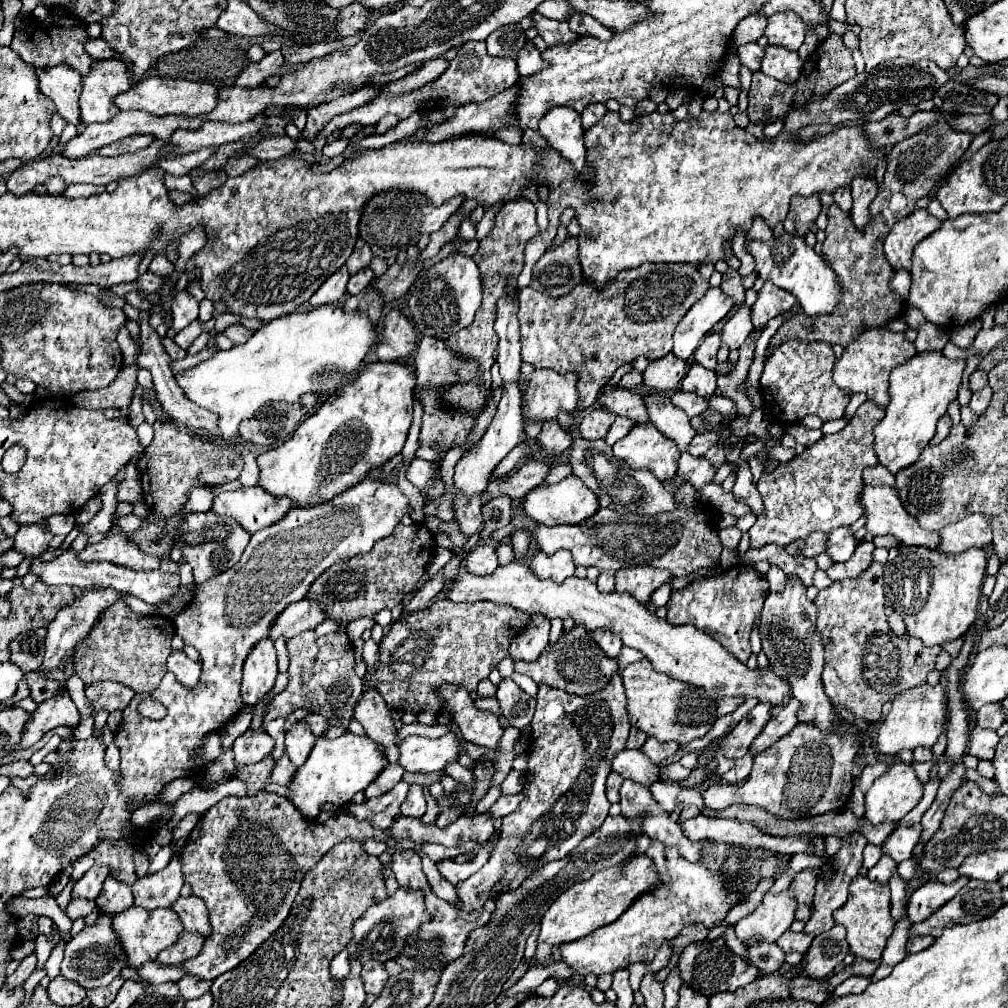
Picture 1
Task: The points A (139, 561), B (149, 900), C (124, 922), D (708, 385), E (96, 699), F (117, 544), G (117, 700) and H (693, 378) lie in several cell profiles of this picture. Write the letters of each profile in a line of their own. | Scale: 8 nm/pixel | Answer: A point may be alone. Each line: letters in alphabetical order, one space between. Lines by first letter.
A F
B
C
D H
E G

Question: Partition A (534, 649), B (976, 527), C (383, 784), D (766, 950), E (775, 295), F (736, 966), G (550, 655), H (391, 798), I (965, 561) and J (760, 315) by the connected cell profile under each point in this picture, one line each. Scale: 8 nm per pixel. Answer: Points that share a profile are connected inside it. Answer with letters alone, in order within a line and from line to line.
A
B
C
D
E J
F
G
H
I

